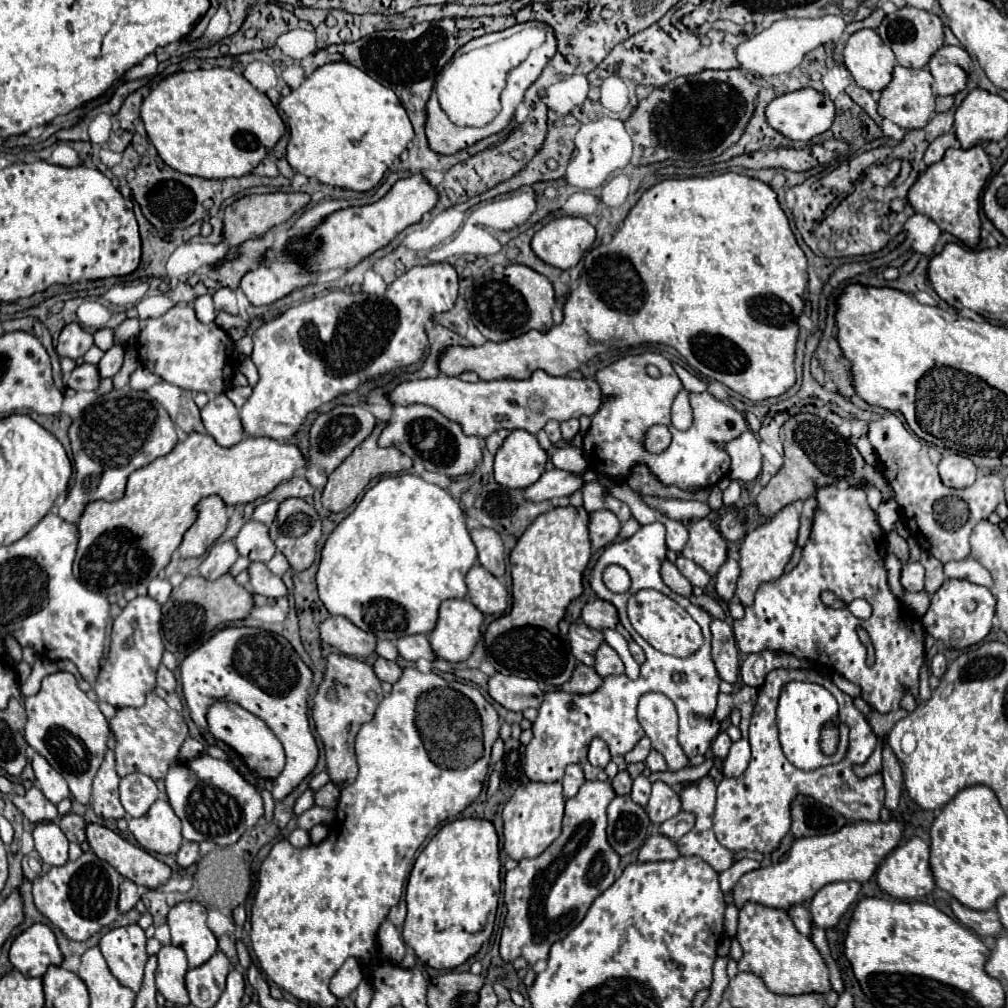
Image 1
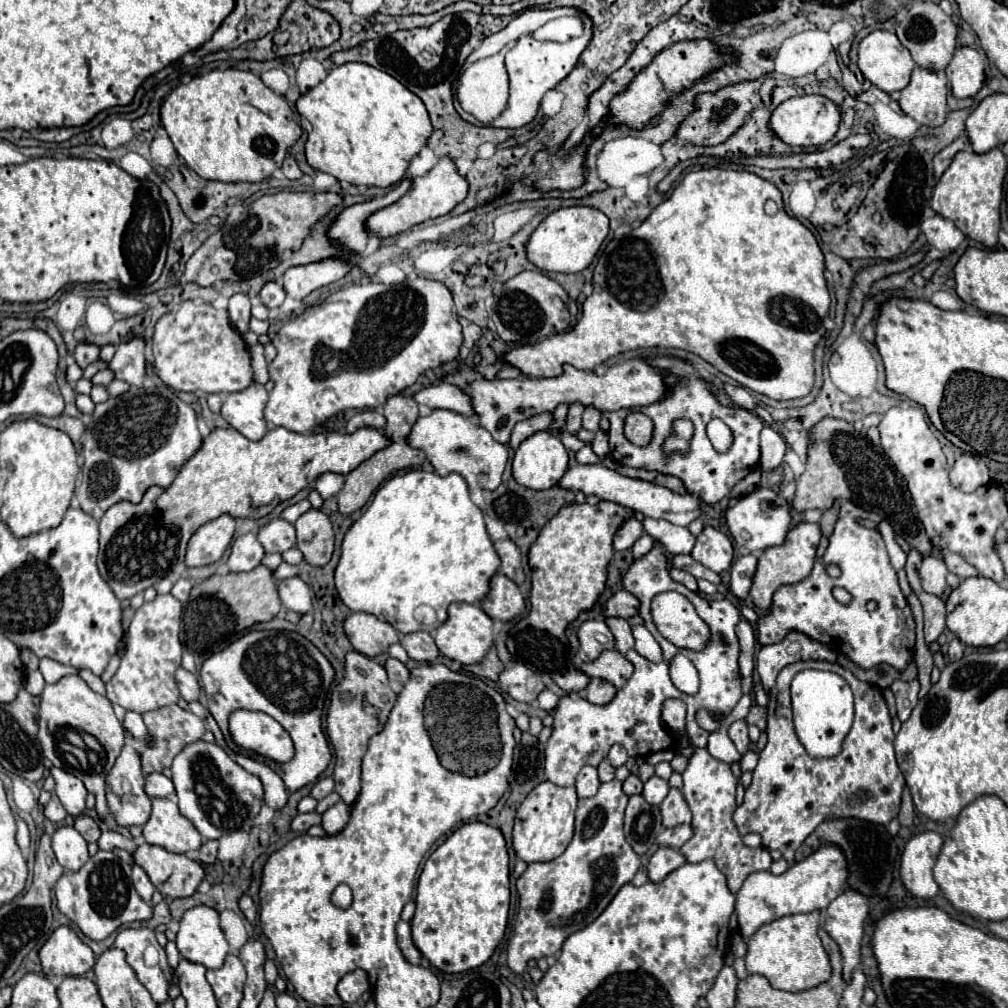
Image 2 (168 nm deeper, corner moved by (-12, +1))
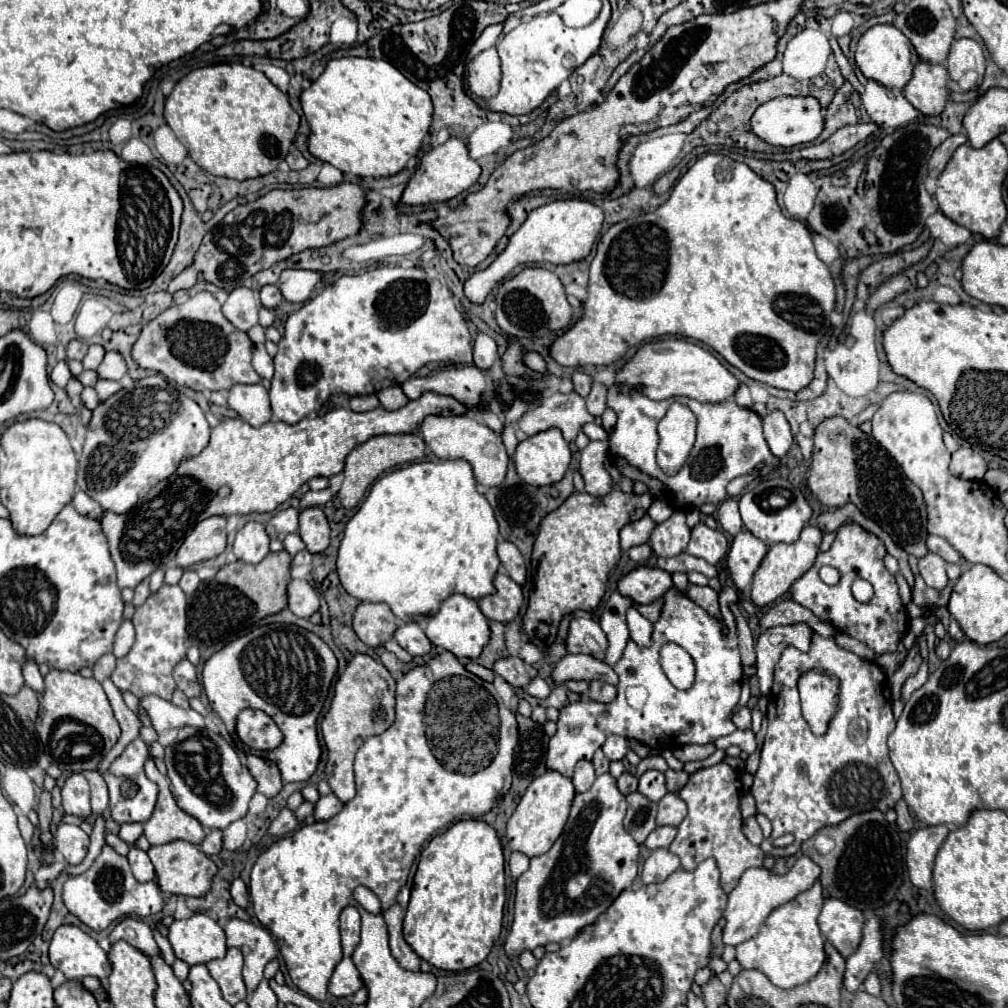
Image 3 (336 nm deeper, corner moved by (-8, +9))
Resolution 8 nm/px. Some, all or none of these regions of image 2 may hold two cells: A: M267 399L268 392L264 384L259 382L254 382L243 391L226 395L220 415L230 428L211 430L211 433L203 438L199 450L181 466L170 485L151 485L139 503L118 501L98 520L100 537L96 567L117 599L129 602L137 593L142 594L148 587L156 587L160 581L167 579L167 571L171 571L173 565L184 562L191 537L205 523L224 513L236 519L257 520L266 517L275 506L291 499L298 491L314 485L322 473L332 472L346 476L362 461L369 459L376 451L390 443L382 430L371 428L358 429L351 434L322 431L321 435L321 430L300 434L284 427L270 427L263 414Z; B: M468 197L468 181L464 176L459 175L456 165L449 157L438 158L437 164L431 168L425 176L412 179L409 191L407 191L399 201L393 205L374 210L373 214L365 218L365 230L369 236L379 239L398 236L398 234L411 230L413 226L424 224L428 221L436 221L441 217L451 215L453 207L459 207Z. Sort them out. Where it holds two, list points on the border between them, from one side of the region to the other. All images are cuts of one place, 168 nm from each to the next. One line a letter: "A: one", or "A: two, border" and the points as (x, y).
A: two, border (269, 426), (267, 432), (257, 440), (246, 438), (234, 428), (230, 428)
B: one

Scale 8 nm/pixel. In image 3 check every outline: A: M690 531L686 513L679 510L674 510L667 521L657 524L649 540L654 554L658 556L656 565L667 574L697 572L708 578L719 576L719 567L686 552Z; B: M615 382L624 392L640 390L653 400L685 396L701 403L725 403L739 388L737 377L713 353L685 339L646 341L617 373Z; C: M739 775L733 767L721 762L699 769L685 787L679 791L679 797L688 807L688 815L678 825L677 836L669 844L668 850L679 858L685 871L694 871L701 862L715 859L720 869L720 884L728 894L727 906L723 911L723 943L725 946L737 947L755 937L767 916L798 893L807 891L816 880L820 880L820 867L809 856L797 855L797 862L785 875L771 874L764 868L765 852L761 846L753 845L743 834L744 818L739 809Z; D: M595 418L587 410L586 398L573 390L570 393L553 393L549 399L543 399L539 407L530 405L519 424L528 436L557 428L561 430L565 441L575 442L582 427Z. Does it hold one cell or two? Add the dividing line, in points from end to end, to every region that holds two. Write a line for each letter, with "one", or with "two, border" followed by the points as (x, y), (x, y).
A: two, border (685, 552), (679, 552), (673, 556), (658, 557)
B: one
C: two, border (763, 868), (750, 867), (728, 894)
D: one

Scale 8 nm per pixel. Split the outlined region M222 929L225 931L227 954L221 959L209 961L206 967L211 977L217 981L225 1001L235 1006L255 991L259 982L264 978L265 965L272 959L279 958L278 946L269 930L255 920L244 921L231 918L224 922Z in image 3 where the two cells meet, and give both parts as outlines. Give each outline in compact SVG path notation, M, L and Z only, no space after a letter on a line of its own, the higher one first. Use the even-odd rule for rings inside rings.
M231 918L222 926L228 948L241 950L244 958L242 976L248 994L253 993L264 978L265 965L279 958L278 946L269 930L255 920Z
M228 948L221 959L206 964L211 977L217 981L225 1001L235 1006L248 998L248 991L242 976L244 958L240 949Z

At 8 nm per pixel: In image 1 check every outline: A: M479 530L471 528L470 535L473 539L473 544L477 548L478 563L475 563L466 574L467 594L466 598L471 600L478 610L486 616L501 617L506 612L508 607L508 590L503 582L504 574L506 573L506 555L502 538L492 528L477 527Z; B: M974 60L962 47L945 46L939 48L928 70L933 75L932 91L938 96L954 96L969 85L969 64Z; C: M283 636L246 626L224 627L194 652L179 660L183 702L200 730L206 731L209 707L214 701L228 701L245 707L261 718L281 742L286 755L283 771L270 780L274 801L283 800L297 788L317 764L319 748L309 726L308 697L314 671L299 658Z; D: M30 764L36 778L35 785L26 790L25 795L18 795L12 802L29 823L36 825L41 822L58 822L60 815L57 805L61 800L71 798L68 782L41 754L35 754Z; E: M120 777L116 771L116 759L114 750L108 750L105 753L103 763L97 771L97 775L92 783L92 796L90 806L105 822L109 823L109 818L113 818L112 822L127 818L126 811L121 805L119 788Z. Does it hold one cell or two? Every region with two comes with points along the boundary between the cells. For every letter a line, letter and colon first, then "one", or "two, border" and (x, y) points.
A: two, border (477, 563), (480, 563), (502, 580)
B: one
C: one
D: two, border (35, 786), (45, 796), (56, 805)
E: one

